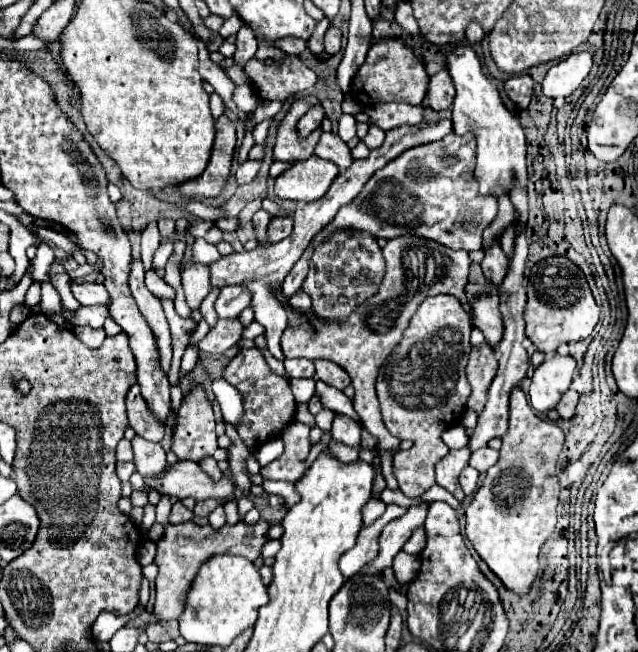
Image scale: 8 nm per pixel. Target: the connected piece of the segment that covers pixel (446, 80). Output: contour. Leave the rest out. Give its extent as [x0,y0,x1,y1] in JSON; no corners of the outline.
[428,70,454,112]

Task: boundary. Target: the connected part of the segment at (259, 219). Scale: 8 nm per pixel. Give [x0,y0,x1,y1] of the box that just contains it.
[252,210,270,246]

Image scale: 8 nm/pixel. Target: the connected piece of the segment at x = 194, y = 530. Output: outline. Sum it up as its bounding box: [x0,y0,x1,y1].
[154,518,270,620]

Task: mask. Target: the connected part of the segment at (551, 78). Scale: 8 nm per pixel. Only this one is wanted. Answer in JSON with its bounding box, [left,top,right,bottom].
[542,50,592,98]

